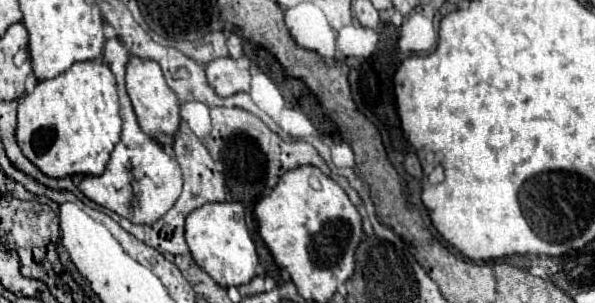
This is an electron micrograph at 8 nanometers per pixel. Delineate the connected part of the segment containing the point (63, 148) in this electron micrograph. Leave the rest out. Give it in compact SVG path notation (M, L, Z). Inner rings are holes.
M82 61L54 79L36 83L32 93L20 97L16 141L24 157L46 177L102 175L114 145L120 141L120 125L112 71L104 63Z

